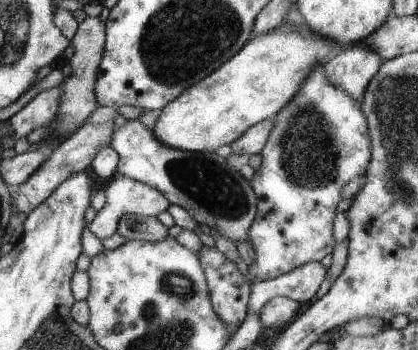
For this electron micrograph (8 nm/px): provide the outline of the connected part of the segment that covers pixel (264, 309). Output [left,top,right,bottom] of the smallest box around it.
[258,297,302,328]

